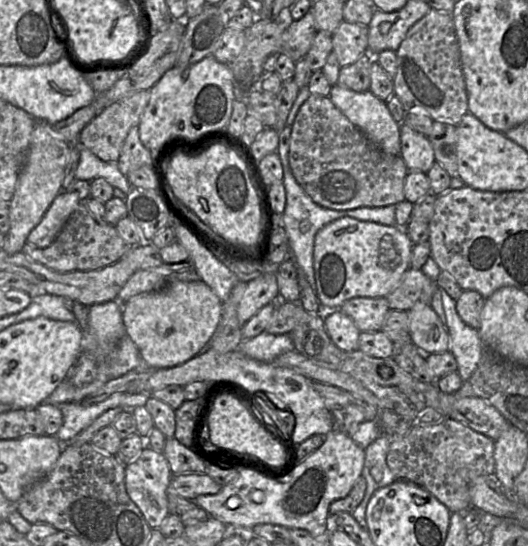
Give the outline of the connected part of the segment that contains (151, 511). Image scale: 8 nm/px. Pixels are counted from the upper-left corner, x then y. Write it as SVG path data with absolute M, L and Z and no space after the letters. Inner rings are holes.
M148 447L125 466L127 494L140 509L152 529L159 529L165 518L169 515L167 496L172 476L173 473L163 453L157 453Z

